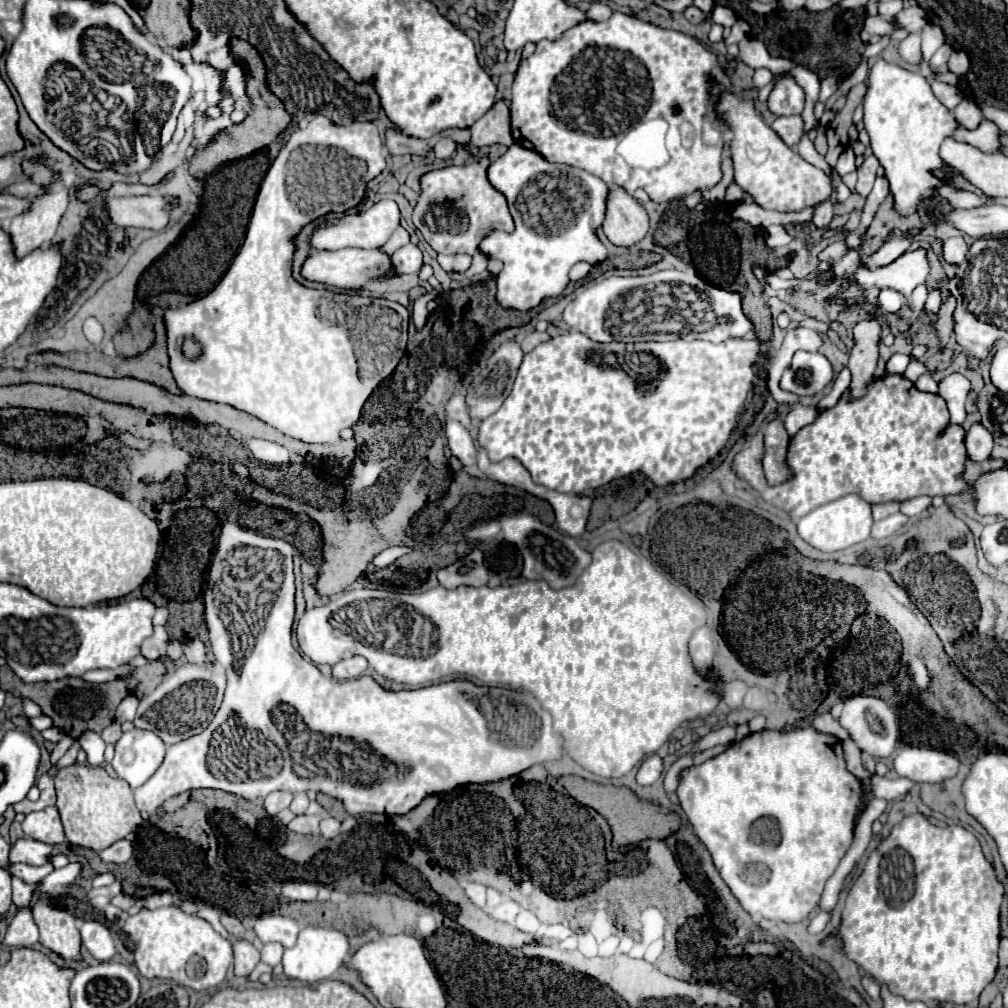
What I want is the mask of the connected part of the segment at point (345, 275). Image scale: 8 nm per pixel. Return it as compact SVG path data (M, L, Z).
M340 249L340 251L310 251L302 267L302 275L310 281L324 283L328 287L344 289L346 293L358 293L368 281L390 279L390 255L382 249Z

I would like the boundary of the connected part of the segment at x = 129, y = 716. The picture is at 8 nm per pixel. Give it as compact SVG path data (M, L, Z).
M128 697L124 699L118 709L116 709L116 721L124 723L124 721L132 721L134 715L136 715L136 707L138 707L138 701L134 697Z

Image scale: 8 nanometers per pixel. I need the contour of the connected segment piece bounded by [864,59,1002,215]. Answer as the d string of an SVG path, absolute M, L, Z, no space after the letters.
M878 59L874 65L870 65L866 85L868 91L864 95L864 127L870 135L874 155L886 169L886 179L890 181L896 209L902 215L910 215L920 207L948 205L946 199L934 193L934 189L944 183L936 179L930 171L942 169L946 173L956 173L950 171L950 167L942 167L942 163L938 163L938 147L942 145L942 139L946 139L946 135L954 131L954 127L958 127L958 131L954 131L958 139L966 139L966 143L974 143L974 147L982 147L982 151L1002 149L1002 145L998 143L998 135L1002 133L992 121L984 119L982 125L974 131L964 129L954 119L954 115L934 97L928 81L920 73Z

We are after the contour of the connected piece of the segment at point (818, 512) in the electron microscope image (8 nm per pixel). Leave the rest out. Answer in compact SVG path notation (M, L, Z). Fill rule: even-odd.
M844 495L836 501L820 505L798 521L800 537L820 551L842 551L850 545L866 541L870 537L870 529L872 529L870 505L862 501L858 495Z

